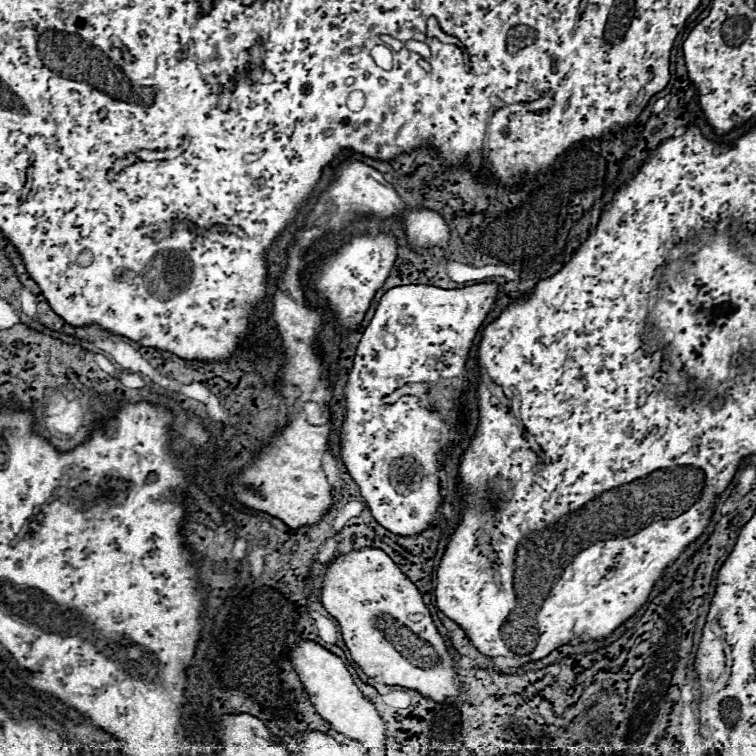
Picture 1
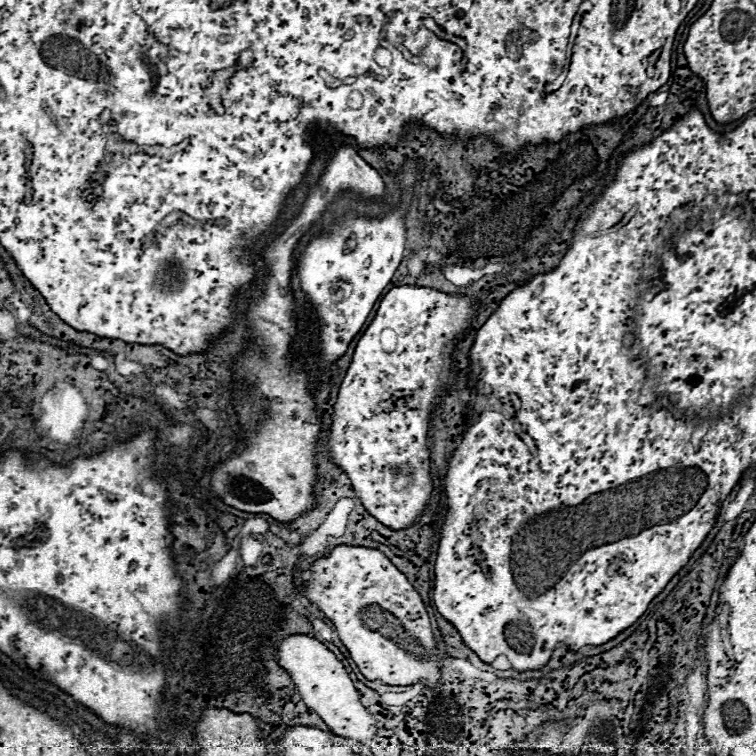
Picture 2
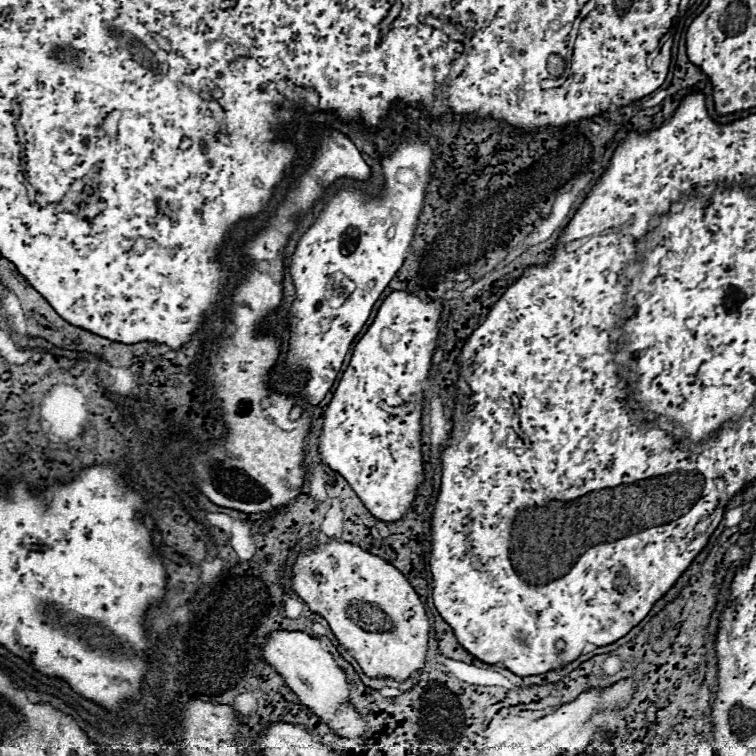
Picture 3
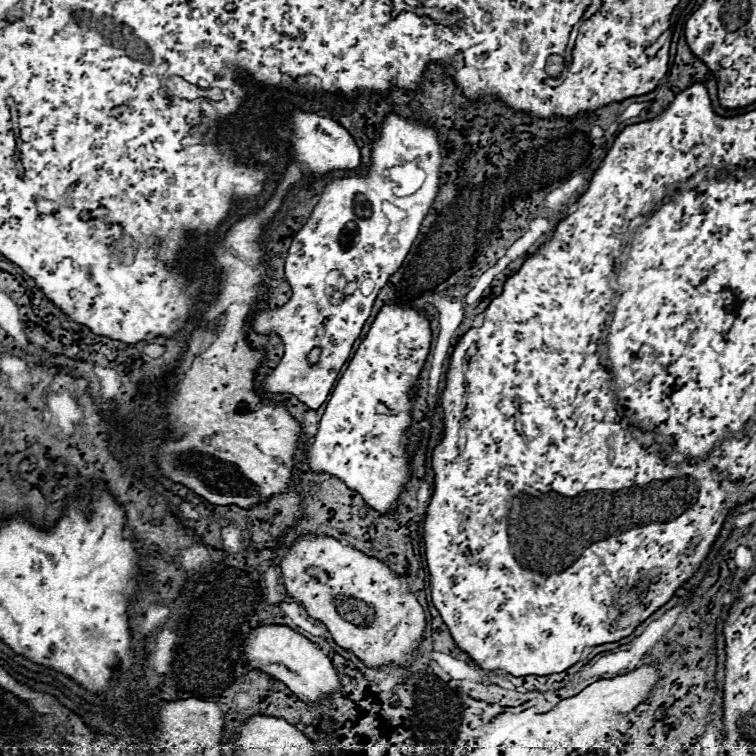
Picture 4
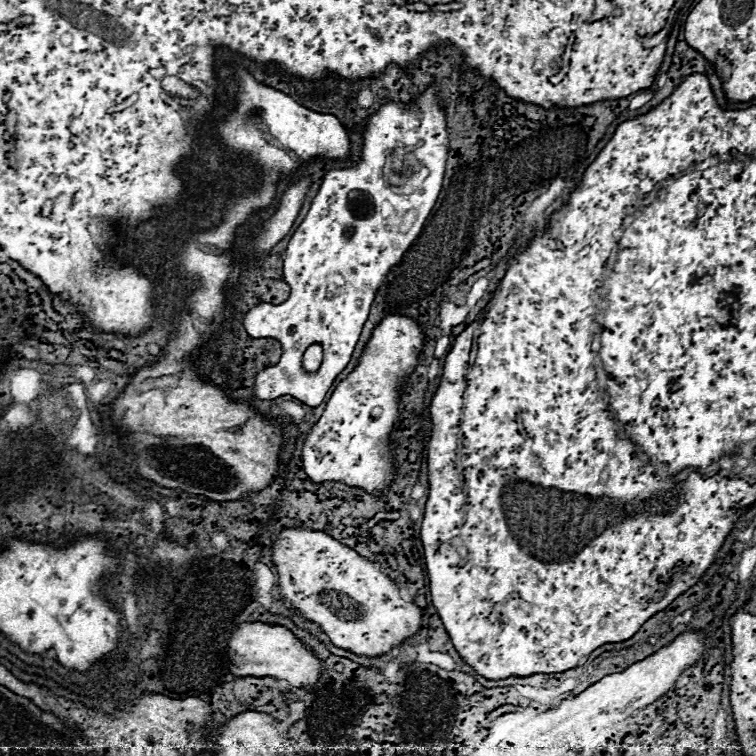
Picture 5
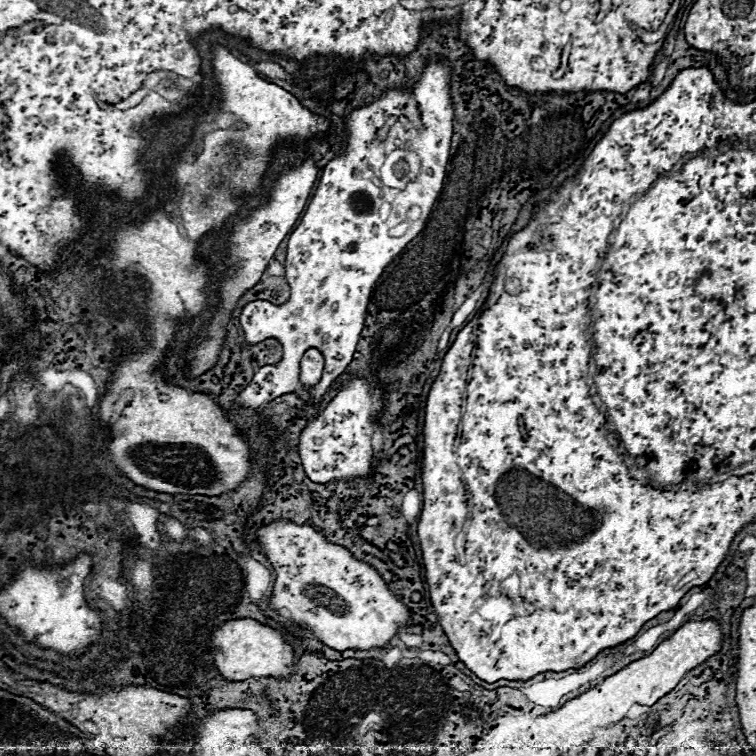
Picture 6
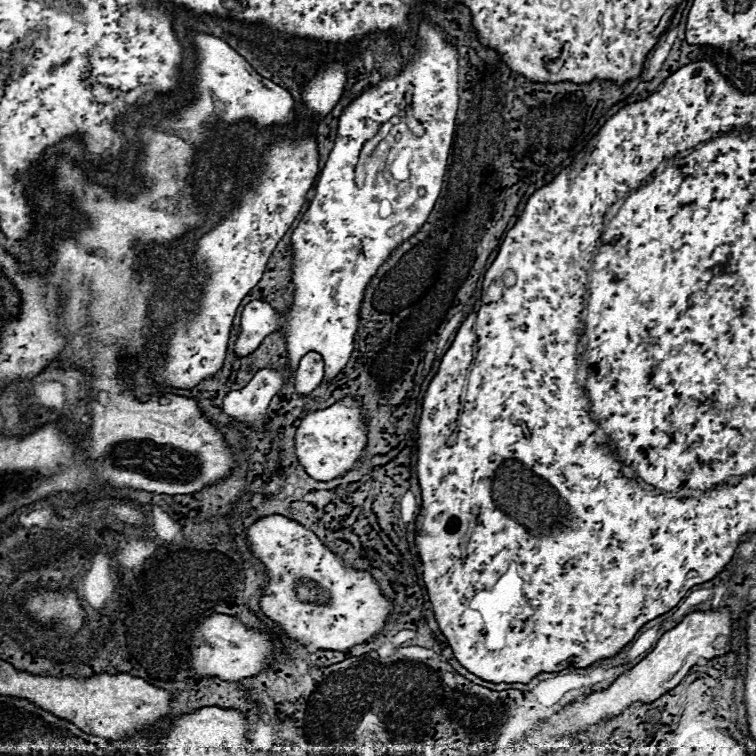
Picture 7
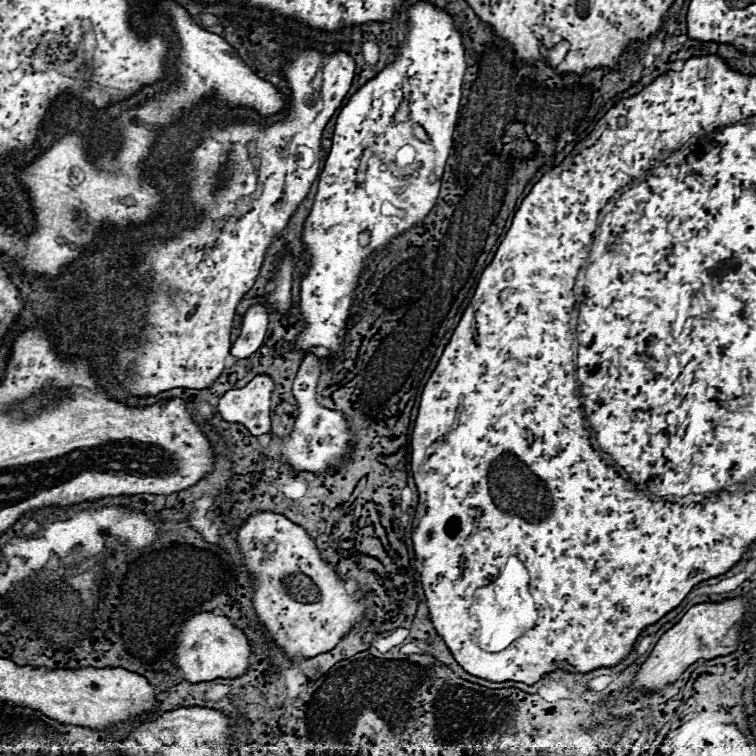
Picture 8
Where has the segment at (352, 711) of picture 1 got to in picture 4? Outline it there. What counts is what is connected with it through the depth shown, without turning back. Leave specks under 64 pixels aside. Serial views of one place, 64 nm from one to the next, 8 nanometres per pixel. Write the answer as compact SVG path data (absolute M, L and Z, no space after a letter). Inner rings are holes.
M258 626L244 642L244 654L248 658L248 668L262 670L284 682L306 704L318 704L342 688L338 670L320 646L288 626Z

